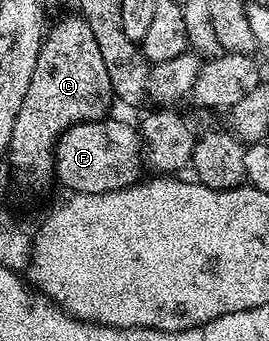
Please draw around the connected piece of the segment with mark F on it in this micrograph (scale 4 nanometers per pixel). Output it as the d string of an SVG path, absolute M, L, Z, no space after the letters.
M113 117L95 119L89 123L79 123L65 129L64 134L56 142L56 170L55 178L61 179L69 188L69 192L81 195L82 193L106 193L107 191L121 191L123 187L130 187L141 178L142 167L142 139L128 123Z

